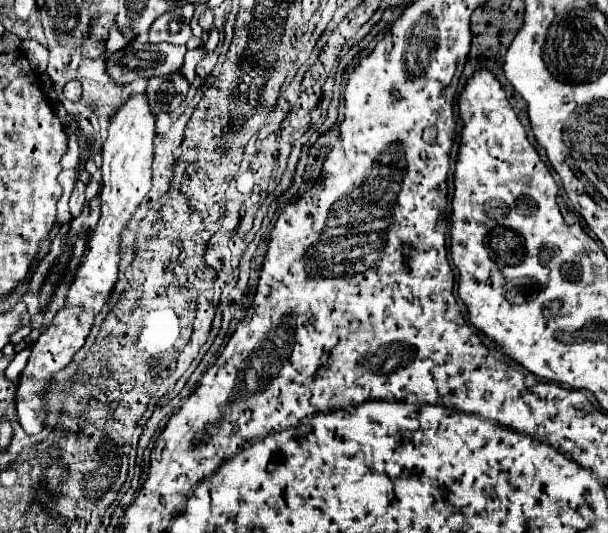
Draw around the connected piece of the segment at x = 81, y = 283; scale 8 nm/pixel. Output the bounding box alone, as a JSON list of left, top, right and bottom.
[17,93,155,435]

